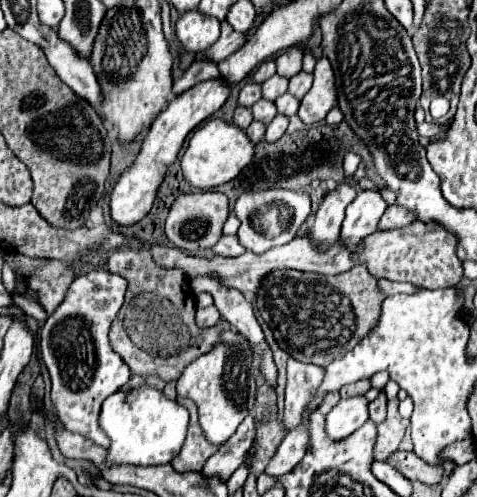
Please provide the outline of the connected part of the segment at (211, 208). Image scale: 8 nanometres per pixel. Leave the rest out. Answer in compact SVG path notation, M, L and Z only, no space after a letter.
M221 192L181 194L169 210L169 216L165 222L165 234L177 248L189 254L197 254L217 244L217 240L223 236L221 230L223 230L227 216L229 216L229 202L227 202L227 196Z

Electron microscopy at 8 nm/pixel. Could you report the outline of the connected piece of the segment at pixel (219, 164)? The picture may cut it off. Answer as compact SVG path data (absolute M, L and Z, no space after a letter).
M211 118L193 132L189 146L181 158L181 168L185 180L191 186L209 190L233 180L251 162L251 158L253 158L253 144L247 138L247 134L235 124L227 124L223 120Z

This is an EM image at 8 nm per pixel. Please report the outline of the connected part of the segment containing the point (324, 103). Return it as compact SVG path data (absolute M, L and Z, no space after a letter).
M321 56L313 70L313 86L305 94L299 106L299 118L305 124L315 124L327 116L327 112L337 104L337 90L335 90L335 76L331 64L325 56Z

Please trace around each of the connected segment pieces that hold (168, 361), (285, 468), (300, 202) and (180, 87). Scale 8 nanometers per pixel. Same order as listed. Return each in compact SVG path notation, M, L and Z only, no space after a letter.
M121 248L109 256L107 266L109 272L119 274L129 282L125 304L117 314L117 320L111 324L109 342L133 374L159 376L165 382L177 380L191 360L207 354L217 344L221 332L231 330L227 320L221 320L211 328L199 328L195 322L195 296L185 274L179 268L159 268L147 248Z
M305 424L291 430L283 442L279 444L275 456L271 458L271 462L265 468L265 474L271 476L279 476L279 474L287 474L291 472L291 468L295 468L295 464L305 456L307 450L307 442L309 442L309 434Z
M263 190L263 192L247 192L241 194L235 202L235 216L241 220L239 226L239 242L255 252L263 254L275 246L283 246L295 238L295 232L301 228L305 218L311 214L311 200L305 192L295 190Z
M195 60L187 70L185 74L175 80L175 86L173 86L173 96L189 90L191 86L195 86L197 82L201 80L209 80L209 78L215 78L219 76L219 66L213 62L213 60Z

